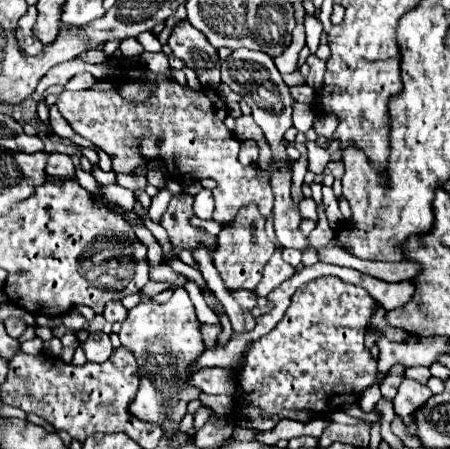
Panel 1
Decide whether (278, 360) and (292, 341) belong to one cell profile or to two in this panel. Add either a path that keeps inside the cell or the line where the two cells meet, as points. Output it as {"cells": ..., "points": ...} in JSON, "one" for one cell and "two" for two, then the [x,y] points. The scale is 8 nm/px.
{"cells":"one","points":[[283,351]]}

